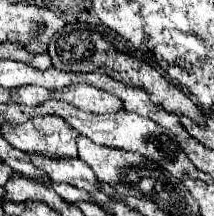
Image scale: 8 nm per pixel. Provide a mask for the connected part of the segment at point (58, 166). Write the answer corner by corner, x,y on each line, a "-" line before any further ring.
27,154
33,166
39,166
53,182
67,182
75,188
93,192
97,178
93,170
79,158
43,158
43,154

